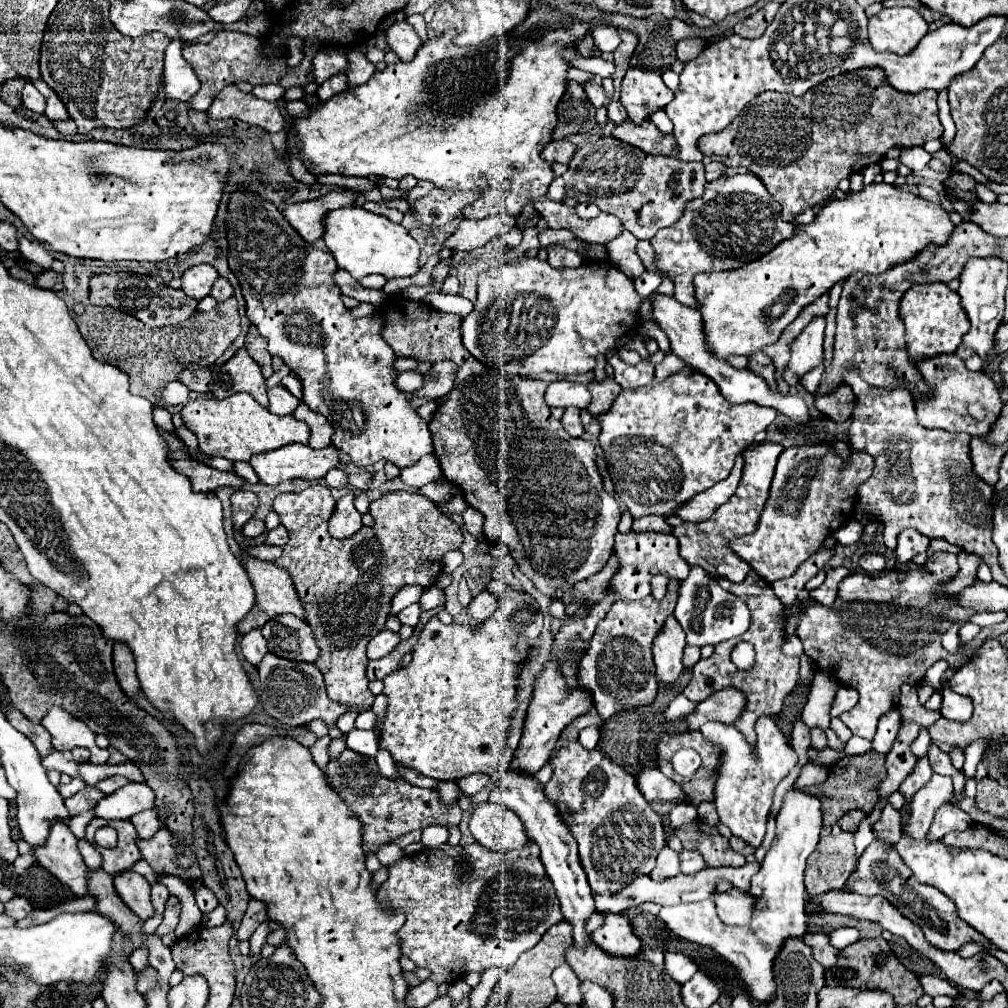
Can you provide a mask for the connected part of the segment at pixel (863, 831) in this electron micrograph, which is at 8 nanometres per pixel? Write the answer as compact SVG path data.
M883 801L883 803L879 803L875 809L873 809L873 813L869 815L869 817L865 817L863 821L861 821L861 825L859 825L859 829L855 831L855 849L857 849L857 861L861 859L861 855L863 855L863 851L873 843L873 835L871 835L871 825L879 819L879 815L881 815L881 809L887 805L887 801Z

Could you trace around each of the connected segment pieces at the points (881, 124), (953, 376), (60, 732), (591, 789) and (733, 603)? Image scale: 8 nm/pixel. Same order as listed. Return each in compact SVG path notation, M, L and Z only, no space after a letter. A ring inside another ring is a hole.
M875 67L831 77L811 87L801 97L773 91L761 93L757 99L747 103L743 113L723 131L703 135L703 139L699 139L699 149L703 155L719 163L725 163L727 159L743 159L743 167L757 175L767 191L781 203L783 221L791 221L805 207L815 207L831 199L841 179L867 165L879 163L891 147L923 147L929 139L939 139L943 133L937 117L935 91L921 91L917 95L901 93L891 85L885 85L885 73Z
M937 355L931 359L923 359L917 363L919 373L923 375L925 383L935 389L933 395L923 395L917 405L917 419L923 427L943 429L951 433L969 433L977 437L985 437L991 431L995 419L999 419L1003 401L999 395L997 385L987 377L983 371L969 371L965 363L955 355Z
M53 707L43 715L41 725L49 731L53 739L53 747L57 751L71 751L75 747L85 747L91 751L89 761L93 765L105 765L109 759L107 749L99 749L95 745L95 733L79 719L75 719L69 711L63 707Z
M579 741L561 745L549 763L553 775L545 785L547 799L559 803L559 815L575 835L591 891L613 895L639 875L651 873L655 857L665 847L665 831L661 817L643 799L637 781L601 751L583 749Z
M693 567L689 577L679 585L679 601L675 605L675 619L687 635L687 645L703 647L717 645L721 641L741 637L749 627L749 609L743 599L725 591L715 579L711 579L701 567Z

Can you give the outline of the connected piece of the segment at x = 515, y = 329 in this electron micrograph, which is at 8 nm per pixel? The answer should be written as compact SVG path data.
M521 257L517 261L511 261L511 265L501 265L493 267L479 277L479 295L475 309L463 319L461 323L461 335L463 335L463 345L465 349L481 363L485 365L497 365L503 367L511 375L531 375L531 373L555 373L555 375L577 375L577 373L589 373L595 369L595 359L597 355L605 355L609 349L617 347L617 339L631 335L637 331L641 319L639 319L639 307L641 307L641 295L635 291L633 281L617 269L611 261L587 261L587 265L581 265L577 269L553 269L549 263L539 261L537 257Z

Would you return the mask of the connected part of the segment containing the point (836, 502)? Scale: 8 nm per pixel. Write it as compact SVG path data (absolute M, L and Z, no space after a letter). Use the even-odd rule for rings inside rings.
M821 441L785 449L777 461L759 527L731 541L735 555L769 583L791 577L803 561L819 551L827 535L851 521L857 503L857 487L867 481L873 471L873 459L867 453L851 453L845 471L841 471L841 465L843 461L835 451Z

